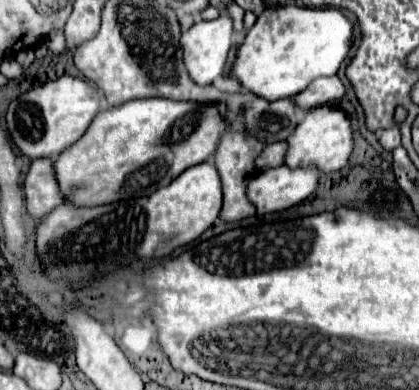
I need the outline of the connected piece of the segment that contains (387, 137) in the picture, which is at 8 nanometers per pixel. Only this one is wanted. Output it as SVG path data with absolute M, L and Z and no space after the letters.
M391 126L387 130L379 130L377 136L379 136L379 142L385 146L385 150L389 150L389 152L395 150L401 144L401 130L399 130L399 126Z

